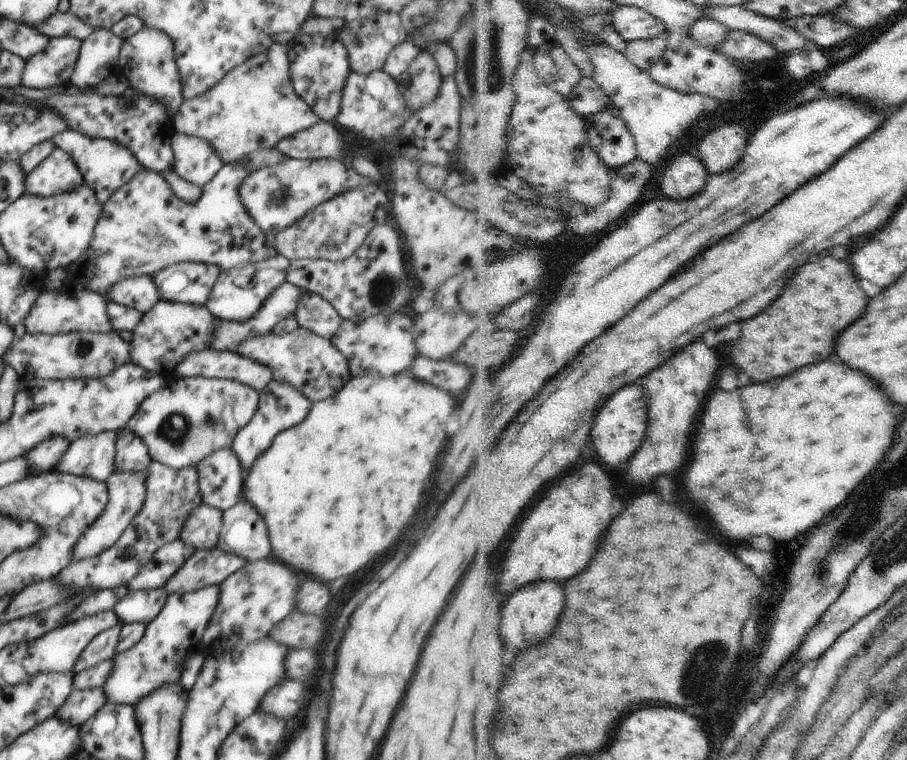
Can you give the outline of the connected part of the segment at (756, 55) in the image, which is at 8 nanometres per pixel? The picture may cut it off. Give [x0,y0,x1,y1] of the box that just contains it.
[716,32,780,62]

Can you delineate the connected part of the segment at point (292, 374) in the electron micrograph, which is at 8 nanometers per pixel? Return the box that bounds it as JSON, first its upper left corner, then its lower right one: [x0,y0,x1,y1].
[233,326,356,403]

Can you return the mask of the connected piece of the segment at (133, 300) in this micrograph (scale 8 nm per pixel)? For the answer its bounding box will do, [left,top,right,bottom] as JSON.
[108,275,161,314]

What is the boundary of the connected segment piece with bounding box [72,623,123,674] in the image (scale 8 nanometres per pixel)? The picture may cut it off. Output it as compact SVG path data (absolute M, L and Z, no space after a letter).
M118 623L114 628L109 628L101 632L98 636L95 636L78 657L72 672L74 674L82 672L101 662L112 659L117 654L115 651L116 644L118 644L118 640L120 640L120 630L122 630L122 626L123 624Z

